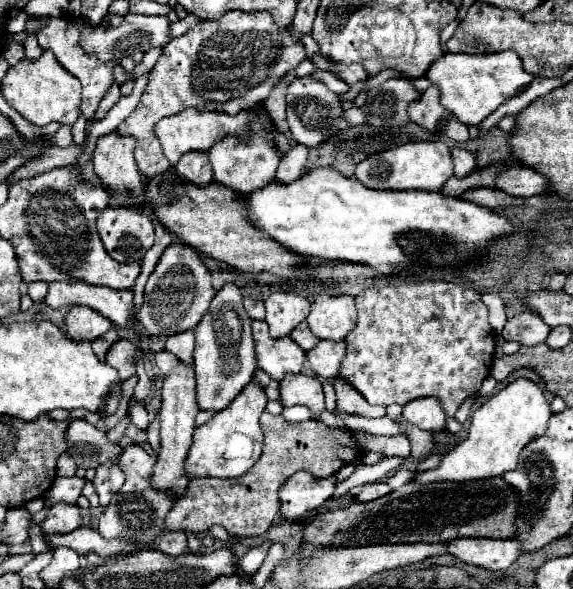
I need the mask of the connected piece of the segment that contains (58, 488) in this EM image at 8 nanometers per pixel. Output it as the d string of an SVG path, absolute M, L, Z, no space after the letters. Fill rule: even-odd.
M58 476L50 488L50 492L44 496L44 506L52 508L56 502L68 502L68 504L76 504L80 492L84 486L84 478L78 476L70 476L70 478L62 478Z

